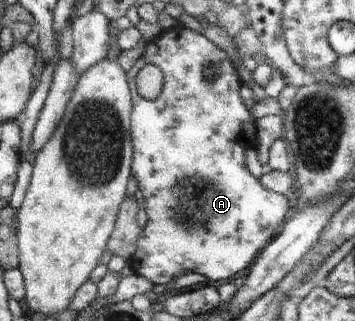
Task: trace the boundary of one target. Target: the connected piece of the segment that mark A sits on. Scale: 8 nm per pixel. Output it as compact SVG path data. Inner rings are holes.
M179 22L175 27L164 30L158 37L148 42L145 45L145 53L143 53L139 60L135 60L135 64L126 71L126 74L131 94L130 130L133 154L131 174L133 174L137 180L137 186L143 193L145 212L148 218L147 226L141 230L141 235L137 240L137 252L133 258L129 260L130 268L136 275L143 276L150 282L153 282L153 285L168 283L174 276L179 276L179 274L183 275L183 272L201 274L207 277L211 283L218 280L235 280L233 276L245 270L249 264L252 264L259 255L259 252L273 240L271 239L273 235L274 237L277 236L276 232L279 232L279 226L284 224L285 216L287 216L287 211L290 209L286 196L263 188L247 169L245 150L256 149L257 146L259 146L258 135L256 134L257 120L253 118L253 114L251 114L251 112L245 108L245 104L243 104L241 94L239 93L243 84L238 77L236 68L226 52L209 42L198 27L194 26L191 22ZM147 64L157 65L158 68L161 68L164 75L163 90L161 94L159 94L159 98L153 101L147 101L145 98L141 98L136 88L137 74L139 70ZM205 64L215 65L215 68L213 68L215 74L213 74L211 78L207 78L207 76L203 74L203 66Z

